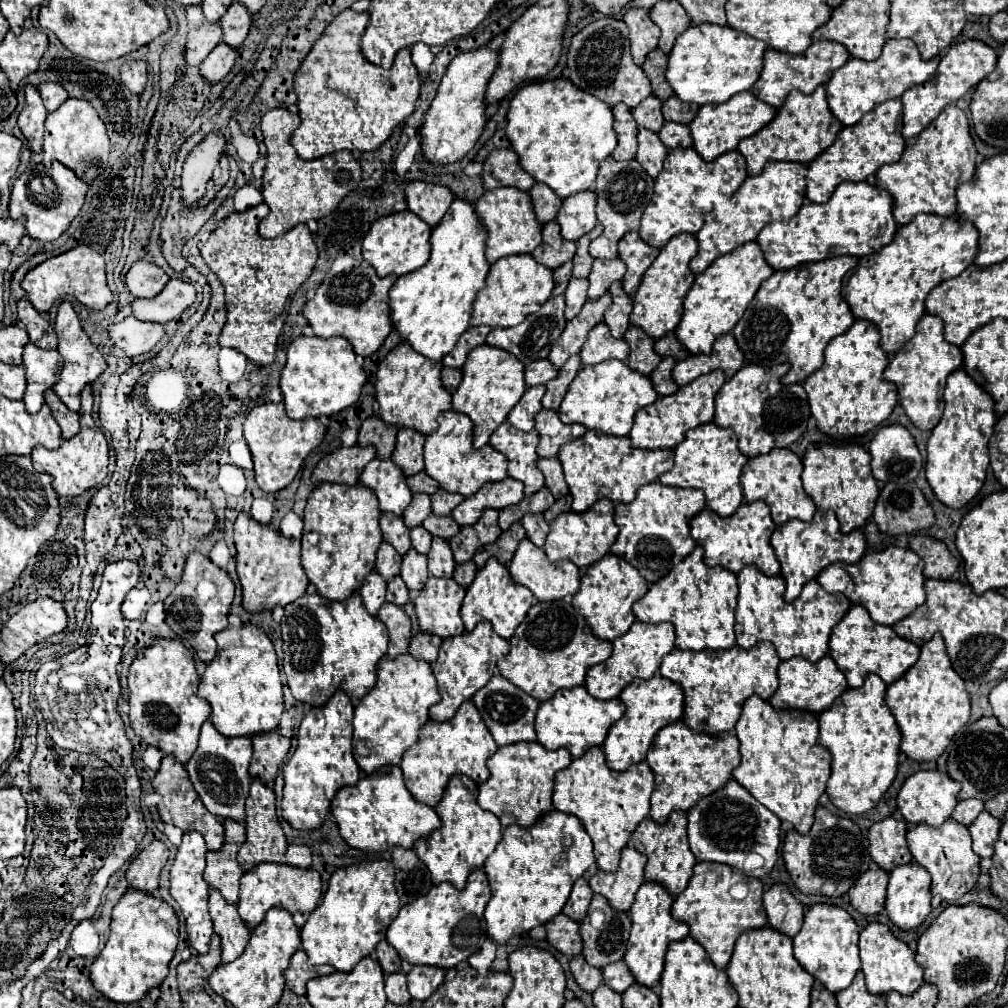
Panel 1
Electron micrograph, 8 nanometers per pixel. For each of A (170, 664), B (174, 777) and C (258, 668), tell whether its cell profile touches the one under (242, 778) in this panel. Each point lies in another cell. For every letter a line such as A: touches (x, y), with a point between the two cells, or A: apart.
A: touches (197, 740)
B: touches (199, 796)
C: touches (224, 734)

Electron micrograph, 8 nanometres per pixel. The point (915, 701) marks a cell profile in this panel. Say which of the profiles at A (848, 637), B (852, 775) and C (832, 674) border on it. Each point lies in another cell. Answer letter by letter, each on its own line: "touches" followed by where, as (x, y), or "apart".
A: touches (909, 668)
B: touches (894, 718)
C: apart

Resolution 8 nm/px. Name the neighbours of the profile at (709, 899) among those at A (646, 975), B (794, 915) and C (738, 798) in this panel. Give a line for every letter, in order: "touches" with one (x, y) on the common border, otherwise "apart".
A: touches (678, 920)
B: touches (763, 906)
C: touches (723, 863)

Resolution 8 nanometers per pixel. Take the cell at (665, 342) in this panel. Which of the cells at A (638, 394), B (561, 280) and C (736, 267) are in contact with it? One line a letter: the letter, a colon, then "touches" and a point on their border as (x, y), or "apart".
A: apart
B: apart
C: touches (681, 343)

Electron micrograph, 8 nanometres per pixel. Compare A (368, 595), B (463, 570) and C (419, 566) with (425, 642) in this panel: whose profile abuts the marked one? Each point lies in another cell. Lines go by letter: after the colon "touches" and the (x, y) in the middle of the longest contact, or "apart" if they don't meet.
A: apart
B: apart
C: apart

